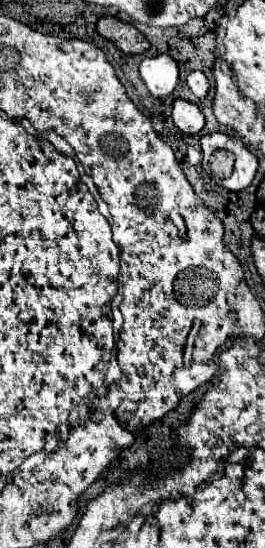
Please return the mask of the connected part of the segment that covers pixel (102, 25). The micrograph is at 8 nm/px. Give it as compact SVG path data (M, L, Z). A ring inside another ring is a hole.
M104 16L98 20L98 32L114 42L122 52L126 54L142 54L148 50L148 40L140 30L136 30L132 24L122 22L114 16Z

